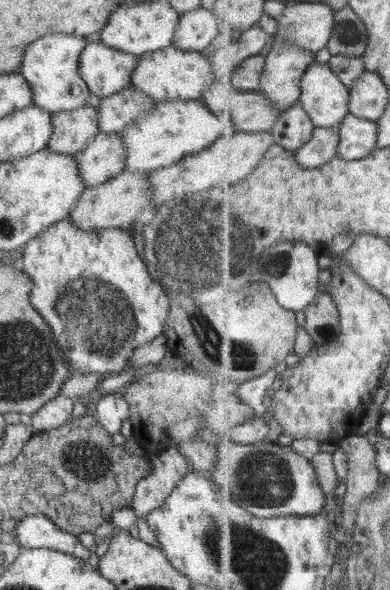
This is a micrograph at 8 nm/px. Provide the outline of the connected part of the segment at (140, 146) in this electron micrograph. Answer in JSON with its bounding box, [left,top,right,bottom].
[119,99,239,173]

